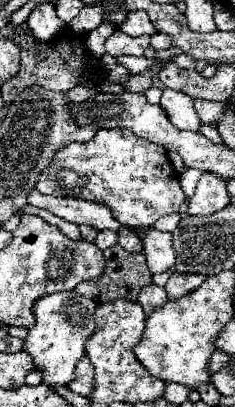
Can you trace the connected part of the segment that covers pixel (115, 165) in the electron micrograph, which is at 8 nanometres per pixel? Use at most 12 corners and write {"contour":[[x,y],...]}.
{"contour":[[129,129],[67,145],[35,189],[153,227],[185,201],[165,149]]}

